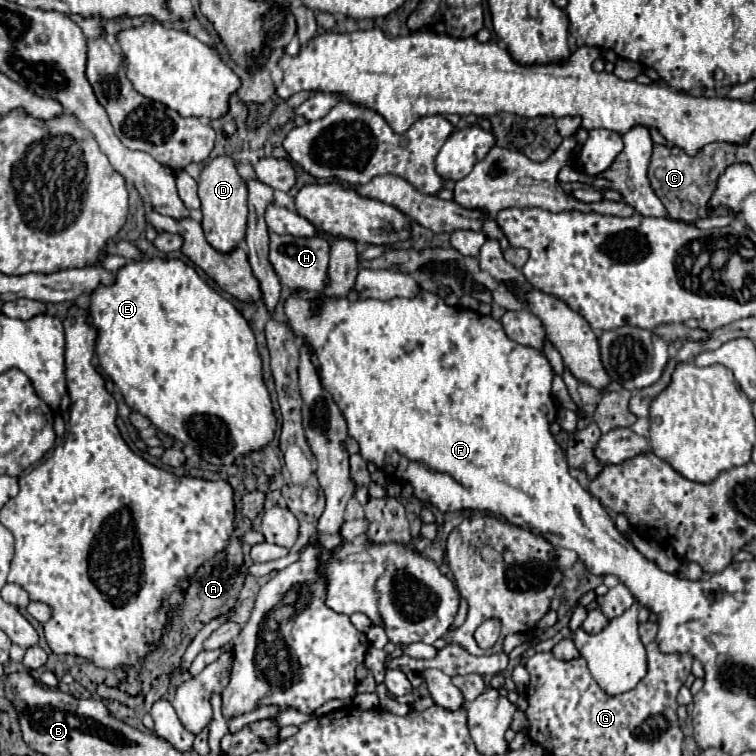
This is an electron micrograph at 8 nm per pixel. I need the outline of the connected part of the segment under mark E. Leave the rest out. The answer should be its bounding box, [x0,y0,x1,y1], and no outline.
[91,259,277,465]

